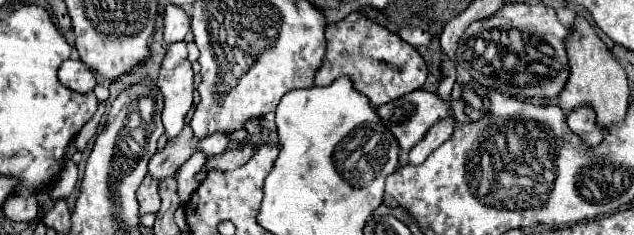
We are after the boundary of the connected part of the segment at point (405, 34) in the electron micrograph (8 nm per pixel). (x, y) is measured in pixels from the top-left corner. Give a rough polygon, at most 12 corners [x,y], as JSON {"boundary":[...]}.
{"boundary":[[400,28],[398,36],[412,46],[432,44],[420,28]]}

